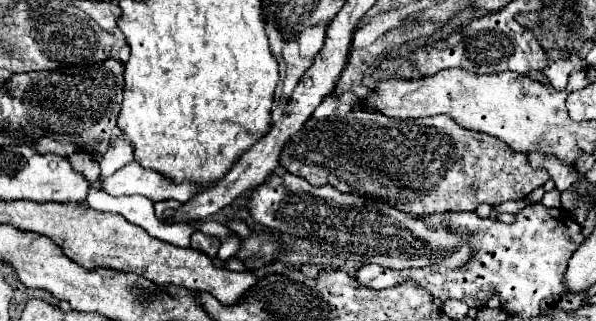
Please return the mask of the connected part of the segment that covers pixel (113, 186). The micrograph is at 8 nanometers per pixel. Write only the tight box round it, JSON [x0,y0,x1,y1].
[101,160,199,202]

